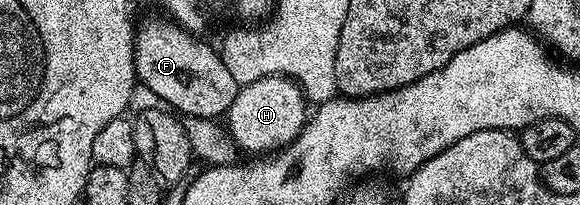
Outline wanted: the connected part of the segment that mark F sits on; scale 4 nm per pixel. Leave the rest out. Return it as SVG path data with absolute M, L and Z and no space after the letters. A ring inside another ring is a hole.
M162 18L163 20L151 20L148 24L140 23L135 33L135 75L138 83L144 84L154 91L160 98L165 98L166 102L169 102L169 106L176 113L182 114L183 116L200 116L201 118L219 118L226 113L229 106L233 106L233 98L237 98L239 93L240 84L234 81L233 74L229 71L228 67L223 63L220 53L210 48L205 41L199 40L200 38L196 33L189 32L187 29L182 28L179 24L175 23L170 18Z

